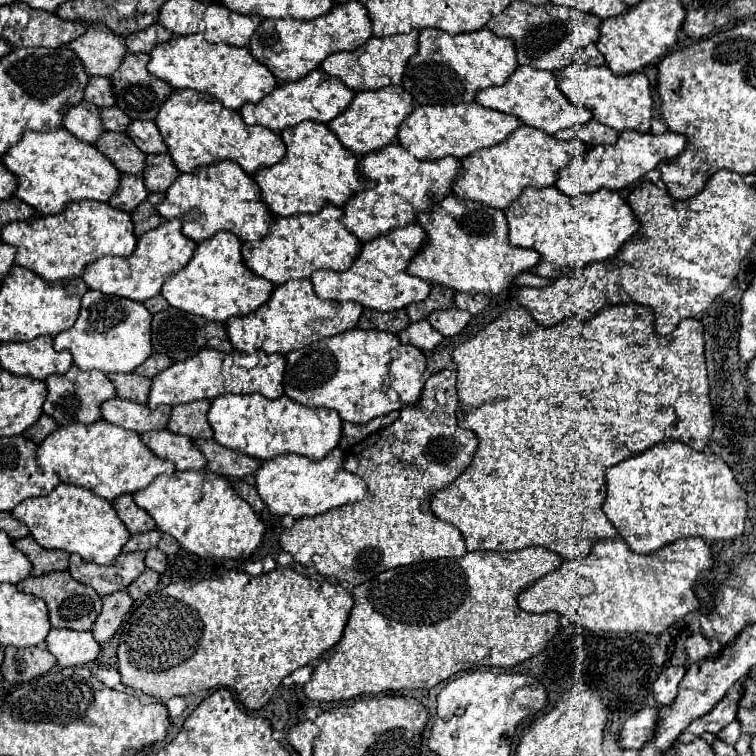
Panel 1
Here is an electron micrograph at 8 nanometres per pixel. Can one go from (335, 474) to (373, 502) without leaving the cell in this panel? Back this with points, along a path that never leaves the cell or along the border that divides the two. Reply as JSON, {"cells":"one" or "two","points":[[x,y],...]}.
{"cells":"two","points":[[296,519],[300,517],[315,517],[326,513],[330,509],[362,501],[366,496],[366,480],[362,479],[361,475],[346,471],[345,452]]}

